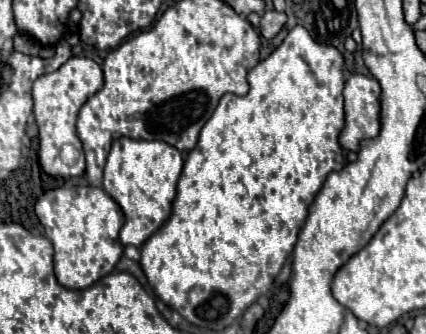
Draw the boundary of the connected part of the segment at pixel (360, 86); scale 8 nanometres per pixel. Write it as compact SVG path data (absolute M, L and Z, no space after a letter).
M352 74L344 86L346 124L340 134L342 148L358 152L362 140L372 140L380 132L380 84L372 76Z

